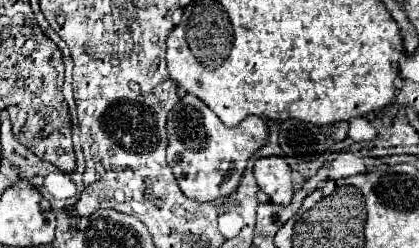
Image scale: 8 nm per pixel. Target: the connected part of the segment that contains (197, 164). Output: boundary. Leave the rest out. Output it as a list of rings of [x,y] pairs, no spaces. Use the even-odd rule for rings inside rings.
[[[185,94],[167,116],[167,162],[187,198],[209,202],[237,190],[247,158],[267,142],[267,124],[249,116],[237,126],[225,126],[197,96]]]

